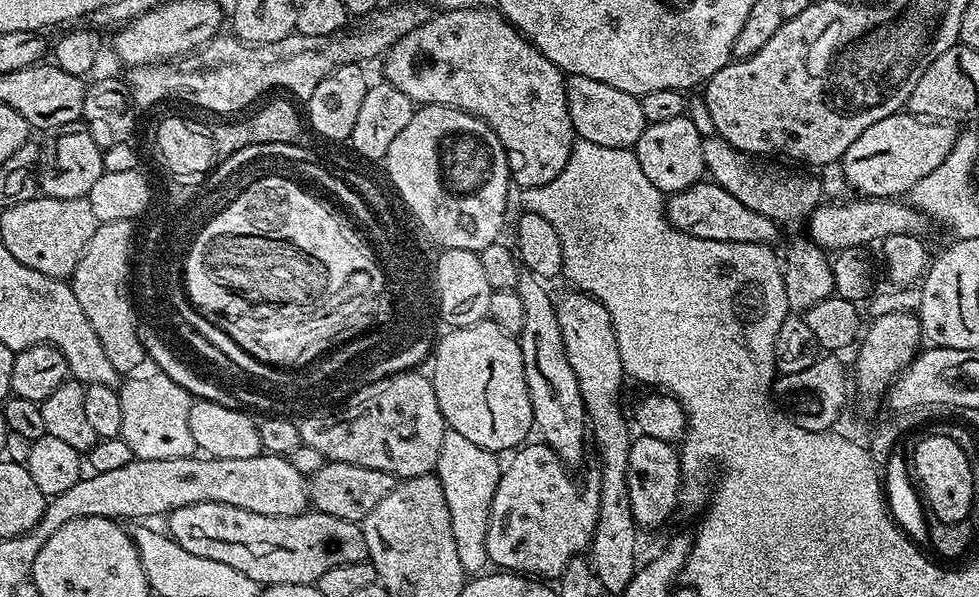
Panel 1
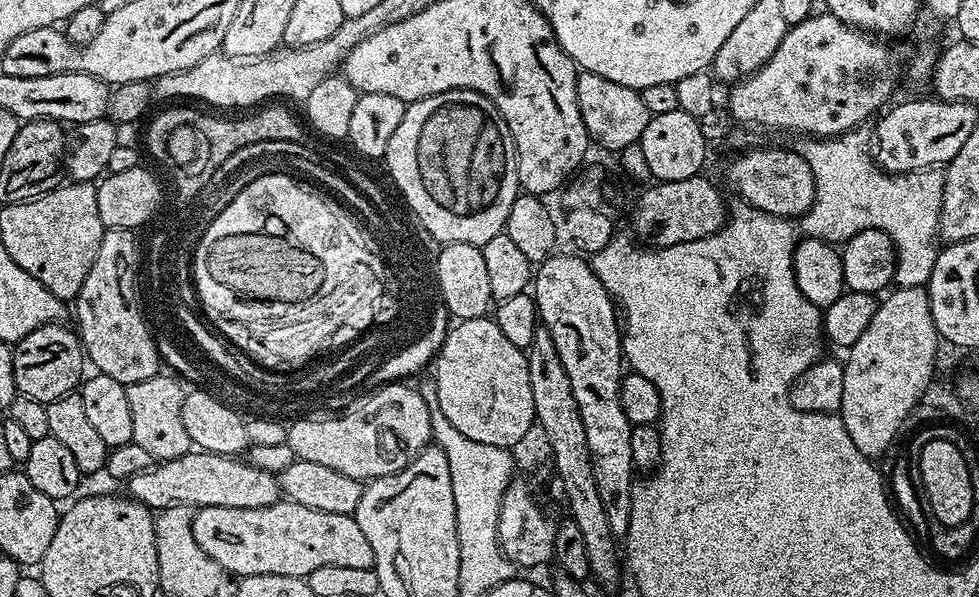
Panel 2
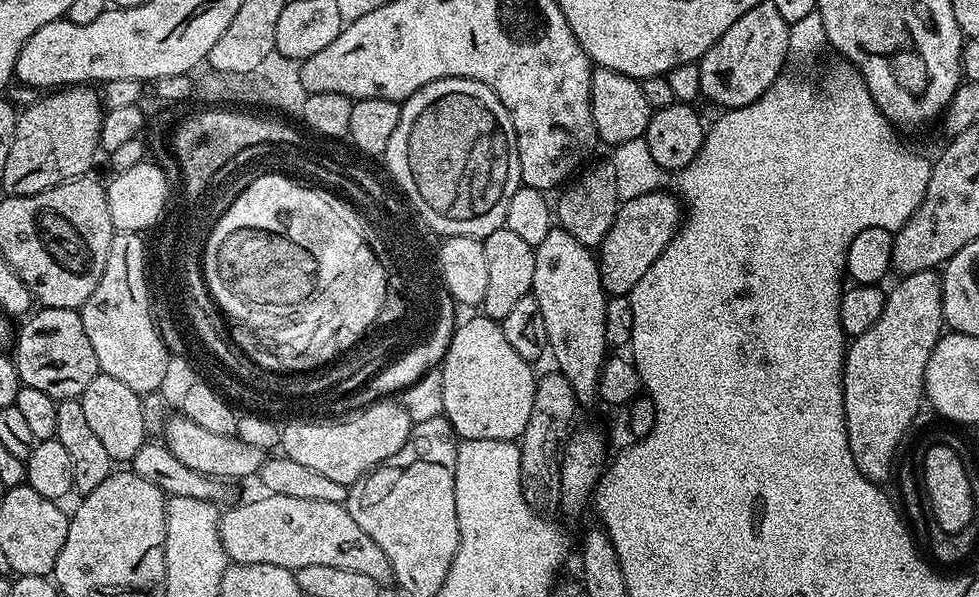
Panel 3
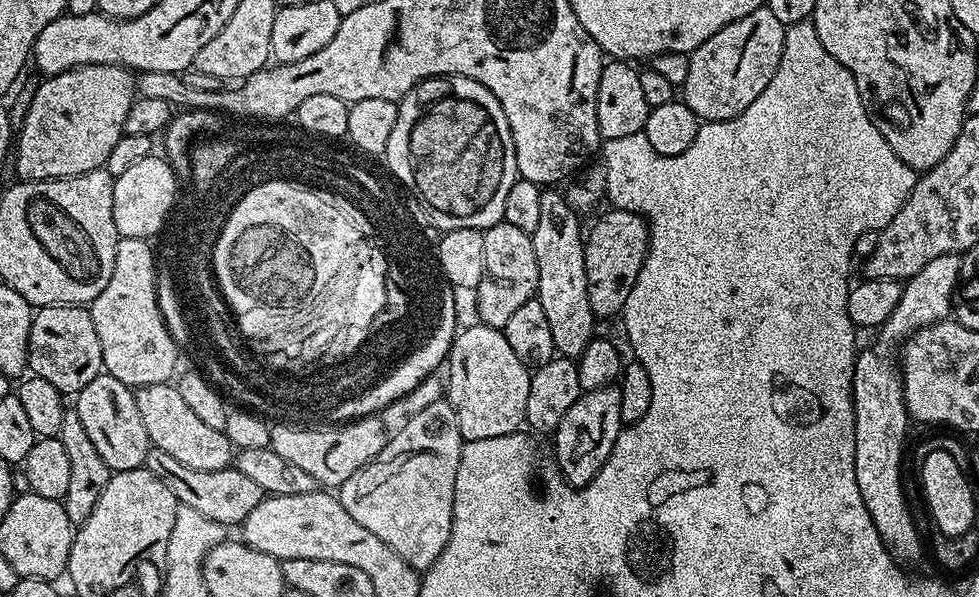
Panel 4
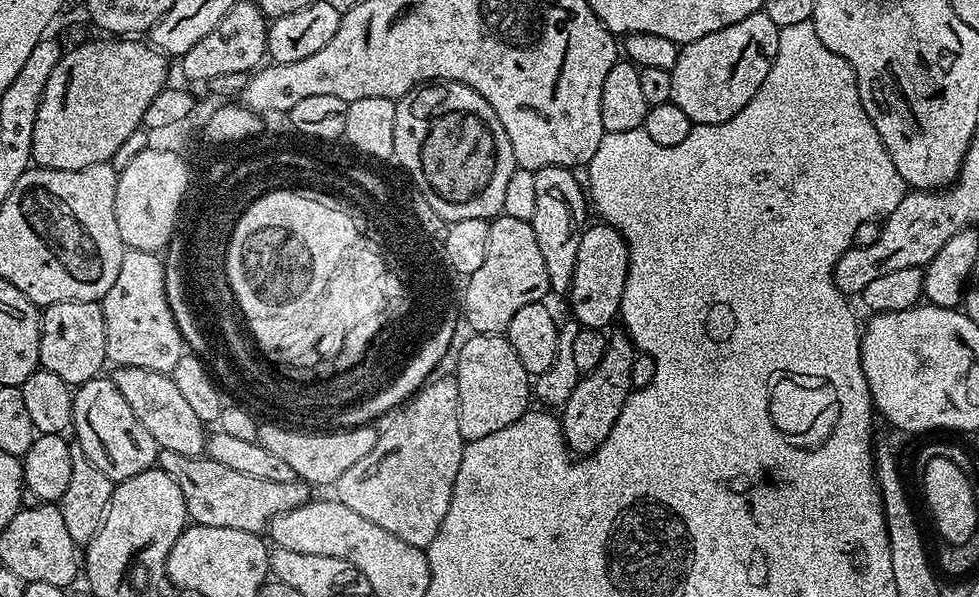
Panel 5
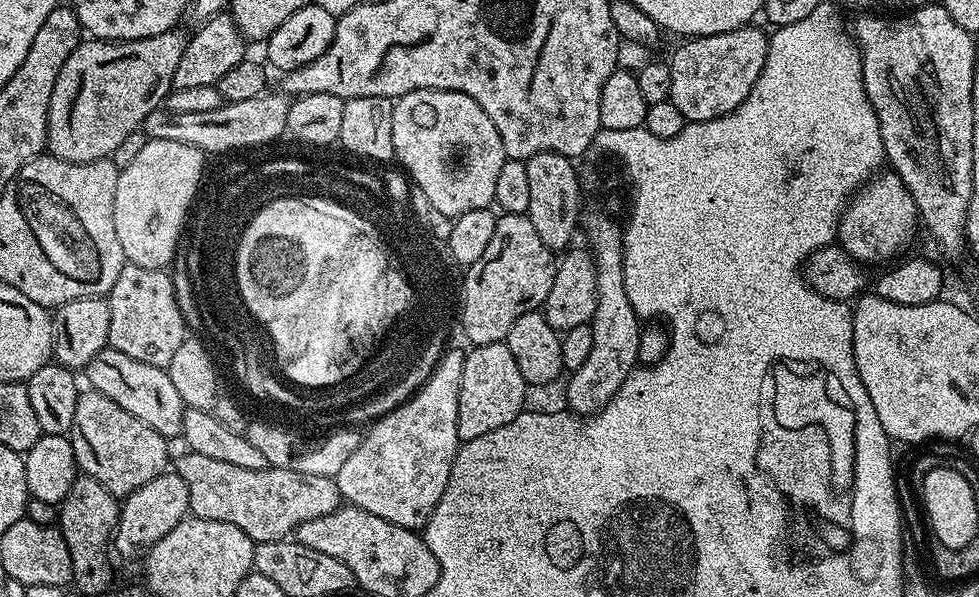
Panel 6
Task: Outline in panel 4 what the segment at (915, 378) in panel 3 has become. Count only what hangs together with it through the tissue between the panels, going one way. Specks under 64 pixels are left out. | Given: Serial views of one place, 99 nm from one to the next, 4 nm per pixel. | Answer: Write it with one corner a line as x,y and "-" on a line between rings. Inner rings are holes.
953,254
934,258
934,262
926,262
918,274
903,281
902,298
898,298
898,306
894,306
894,314
878,329
880,348
868,348
856,357
854,378
852,379
852,401
854,402
854,478
858,478
858,490
862,494
862,502
866,502
866,510
870,510
870,518
882,538
888,553
897,560
916,560
920,556
920,532
916,529
916,520
908,509
908,500
904,497
904,484
900,481
900,463
904,460
904,439
908,436
910,417
904,401
904,379
894,356
888,351
899,345
918,329
940,320
949,319
954,312
954,301
958,296
958,285
961,283
962,260

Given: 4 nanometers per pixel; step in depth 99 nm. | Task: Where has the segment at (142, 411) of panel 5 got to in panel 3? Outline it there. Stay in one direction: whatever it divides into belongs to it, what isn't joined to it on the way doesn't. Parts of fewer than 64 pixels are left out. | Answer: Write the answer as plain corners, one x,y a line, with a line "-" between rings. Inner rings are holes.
183,414
167,417
163,425
164,436
162,443
168,447
170,454
182,462
182,466
190,466
198,474
207,476
219,476
221,481
244,480
247,476
255,477
266,459
266,453
258,450
258,446
250,446
242,442
242,438
235,436
223,436
213,434
210,430
203,429
196,422
190,422

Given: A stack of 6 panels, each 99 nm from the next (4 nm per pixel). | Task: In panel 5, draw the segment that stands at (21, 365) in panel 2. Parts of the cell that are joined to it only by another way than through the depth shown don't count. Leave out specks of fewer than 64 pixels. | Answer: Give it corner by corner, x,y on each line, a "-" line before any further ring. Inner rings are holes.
97,301
58,302
47,305
40,318
40,368
58,374
67,384
79,386
97,379
106,365
106,322

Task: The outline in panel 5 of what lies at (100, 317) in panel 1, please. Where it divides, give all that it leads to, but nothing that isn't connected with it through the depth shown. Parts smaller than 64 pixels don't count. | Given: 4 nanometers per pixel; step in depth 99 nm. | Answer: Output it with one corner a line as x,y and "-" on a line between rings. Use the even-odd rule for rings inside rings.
133,248
125,251
122,267
118,270
118,278
114,278
114,286
102,301
104,321
106,322
106,354
113,365
125,368
138,366
142,370
171,373
178,366
178,358
186,355
184,338
175,324
174,314
166,298
166,282
164,281
164,261
157,253

